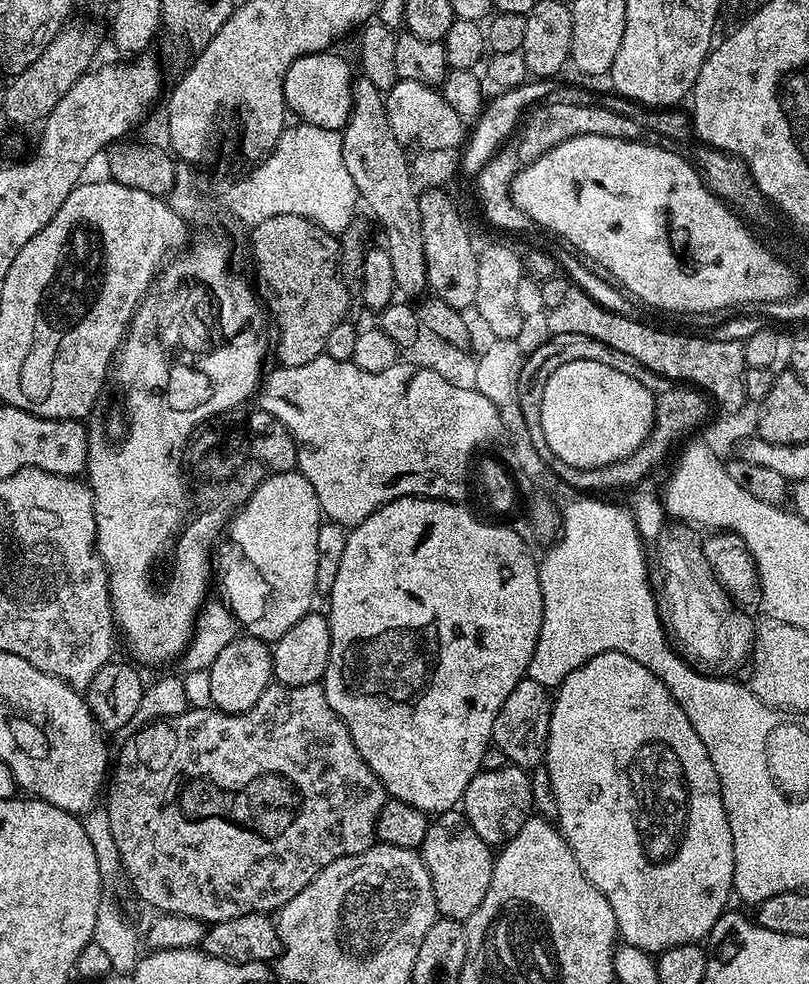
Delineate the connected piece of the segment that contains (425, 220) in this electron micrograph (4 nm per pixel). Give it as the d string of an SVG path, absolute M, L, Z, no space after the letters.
M424 190L419 193L422 214L422 246L426 254L426 274L431 295L442 298L446 306L468 310L478 294L478 252L472 249L468 228L458 209L444 190Z

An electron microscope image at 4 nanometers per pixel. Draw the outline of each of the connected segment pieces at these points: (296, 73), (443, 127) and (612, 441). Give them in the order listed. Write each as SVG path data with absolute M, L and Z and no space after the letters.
M335 51L315 52L298 58L286 70L284 75L284 102L289 109L297 112L299 119L306 124L325 127L326 130L340 132L348 124L352 113L352 86L354 75L352 68L340 56L335 56Z
M397 79L395 86L385 93L385 104L391 129L405 146L416 144L416 147L426 150L459 149L467 139L468 128L464 126L465 119L446 102L433 85Z
M566 362L550 374L542 390L542 430L546 433L546 446L550 446L553 457L570 466L579 468L601 468L624 460L644 444L656 422L656 396L634 378L602 366L602 362Z

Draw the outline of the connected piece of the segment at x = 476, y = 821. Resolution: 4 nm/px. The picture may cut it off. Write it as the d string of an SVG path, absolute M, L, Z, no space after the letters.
M505 766L498 770L481 772L466 786L462 801L464 817L478 830L478 838L482 838L490 846L503 846L518 830L522 830L522 822L526 822L532 806L532 778L523 768Z

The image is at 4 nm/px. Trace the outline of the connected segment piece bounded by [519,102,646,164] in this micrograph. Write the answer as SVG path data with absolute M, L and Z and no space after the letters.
M547 102L541 103L541 108L536 108L528 116L528 121L519 129L520 154L529 159L533 164L542 154L554 150L562 142L579 136L601 136L602 138L618 138L619 140L643 141L646 136L645 128L621 114L604 109L599 102L590 106L570 106L569 104Z

